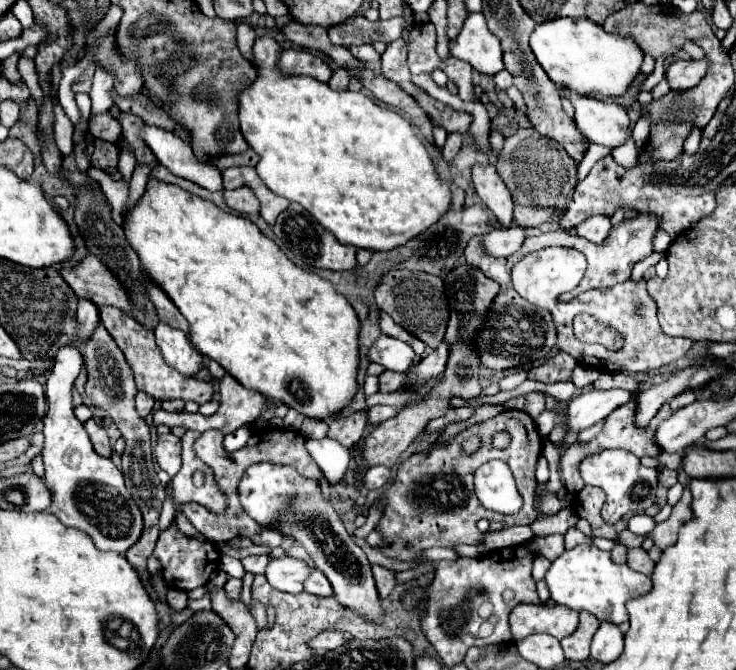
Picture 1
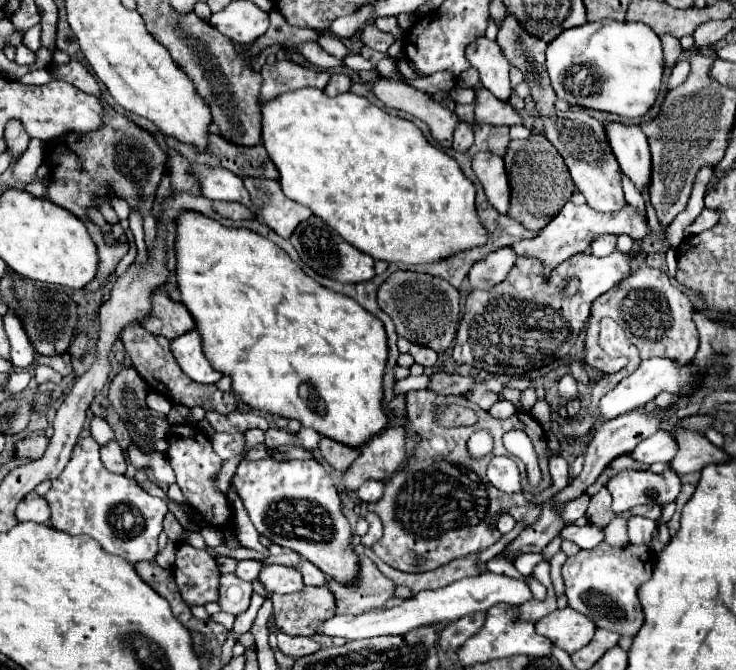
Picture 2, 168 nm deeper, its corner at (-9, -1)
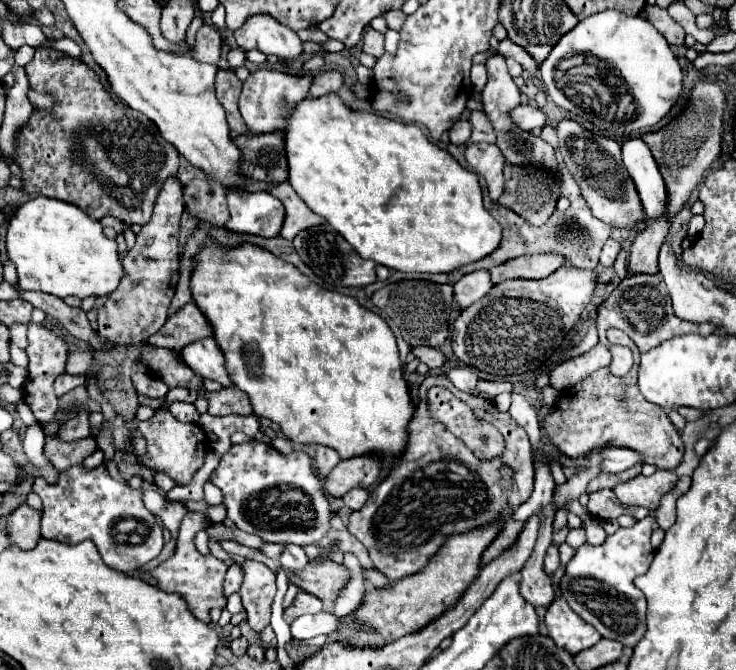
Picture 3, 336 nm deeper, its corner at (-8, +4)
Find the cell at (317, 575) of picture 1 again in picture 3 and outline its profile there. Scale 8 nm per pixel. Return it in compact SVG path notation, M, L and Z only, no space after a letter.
M285 544L285 550L279 558L279 562L283 564L285 570L291 570L291 572L297 572L301 568L305 568L305 564L309 562L307 554L303 552L301 546L293 546L293 544Z

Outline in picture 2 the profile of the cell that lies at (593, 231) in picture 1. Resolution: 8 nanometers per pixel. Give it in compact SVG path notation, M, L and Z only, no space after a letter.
M610 235L598 237L598 241L594 241L594 245L592 245L592 253L594 253L596 257L606 257L606 255L610 255L614 249L616 249L616 237L610 237Z

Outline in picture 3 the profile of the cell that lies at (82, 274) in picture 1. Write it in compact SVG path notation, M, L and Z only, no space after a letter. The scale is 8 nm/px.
M189 302L183 308L179 308L173 316L169 316L167 322L161 326L161 330L153 334L147 342L153 346L181 350L185 344L207 336L213 336L207 318L201 314L195 302Z

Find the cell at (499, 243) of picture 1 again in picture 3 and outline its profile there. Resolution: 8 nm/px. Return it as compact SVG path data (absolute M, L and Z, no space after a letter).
M475 270L465 274L455 286L455 302L461 308L471 306L473 302L481 300L485 294L489 294L489 290L493 288L489 270Z

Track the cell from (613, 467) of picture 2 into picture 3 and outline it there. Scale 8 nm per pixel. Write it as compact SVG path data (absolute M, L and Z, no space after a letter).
M635 464L633 468L629 468L629 470L621 472L621 474L599 474L599 476L589 484L589 488L587 488L589 492L587 492L587 494L597 492L597 490L603 490L603 488L613 488L613 486L619 484L619 482L625 482L625 480L629 480L629 478L635 478L639 472L641 472L641 464Z

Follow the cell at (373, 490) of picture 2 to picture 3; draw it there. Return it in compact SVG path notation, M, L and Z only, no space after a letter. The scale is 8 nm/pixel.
M353 488L353 490L349 490L349 492L343 496L343 502L345 502L351 510L359 510L359 508L365 504L367 498L369 498L369 490L365 490L365 488Z

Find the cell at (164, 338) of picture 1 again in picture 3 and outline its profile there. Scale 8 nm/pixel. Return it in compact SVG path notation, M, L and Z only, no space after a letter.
M213 338L195 340L193 344L187 344L181 350L181 358L197 376L215 380L223 386L231 386L231 380L223 362L223 352L219 350Z

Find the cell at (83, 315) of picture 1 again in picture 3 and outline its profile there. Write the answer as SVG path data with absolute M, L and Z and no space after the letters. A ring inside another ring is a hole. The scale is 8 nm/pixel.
M83 464L71 466L65 472L59 472L55 484L47 484L41 476L37 476L33 492L37 492L43 500L43 538L65 544L79 544L89 538L95 542L103 562L119 572L131 572L145 566L163 548L163 532L155 522L155 514L145 508L141 490L133 490L127 484L113 480L105 464L91 470ZM125 520L135 520L135 530L121 530Z

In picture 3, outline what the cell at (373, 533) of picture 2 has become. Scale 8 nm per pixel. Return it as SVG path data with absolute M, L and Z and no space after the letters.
M352 553L344 555L343 564L351 570L352 581L340 592L333 613L339 618L350 617L361 605L366 593L362 567Z

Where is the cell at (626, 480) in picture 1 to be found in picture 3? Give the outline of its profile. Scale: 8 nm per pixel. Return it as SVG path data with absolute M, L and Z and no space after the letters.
M657 470L651 476L635 476L613 488L615 496L625 506L645 506L653 510L659 506L659 500L677 484L677 474L671 470Z

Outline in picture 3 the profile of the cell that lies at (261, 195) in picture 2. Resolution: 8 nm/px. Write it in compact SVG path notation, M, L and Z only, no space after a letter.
M289 182L269 184L267 192L277 196L285 206L285 224L279 232L283 238L293 240L299 230L305 230L305 228L311 228L311 226L317 226L317 224L325 222L321 216L313 214L313 210L295 194L295 190L291 188Z

